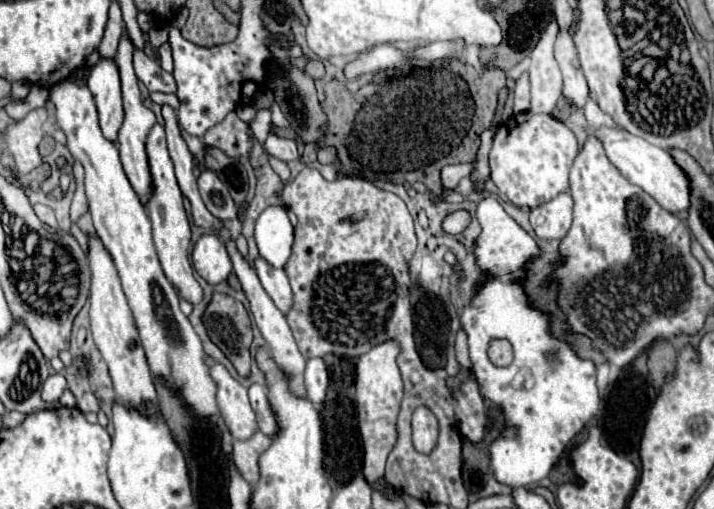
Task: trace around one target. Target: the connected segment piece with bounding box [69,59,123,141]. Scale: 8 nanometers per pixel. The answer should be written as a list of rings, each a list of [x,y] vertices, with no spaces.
[[[101,59],[101,61],[99,61],[97,65],[93,65],[91,69],[85,69],[85,67],[77,69],[69,79],[71,79],[71,81],[75,81],[75,79],[77,79],[77,73],[85,73],[85,71],[89,71],[89,75],[87,75],[87,81],[85,81],[85,83],[87,83],[89,91],[91,91],[91,93],[93,93],[93,97],[95,97],[95,105],[97,105],[97,111],[99,111],[101,131],[103,131],[103,135],[105,135],[107,139],[115,141],[115,139],[117,139],[117,131],[119,131],[119,127],[121,127],[121,117],[123,117],[119,69],[117,69],[117,65],[115,65],[115,61],[113,61],[113,59]]]

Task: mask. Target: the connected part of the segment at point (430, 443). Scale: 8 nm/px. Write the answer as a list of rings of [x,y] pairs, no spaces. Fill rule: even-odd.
[[[419,407],[415,409],[415,421],[413,421],[413,445],[419,453],[429,455],[437,443],[439,437],[439,423],[431,409]]]

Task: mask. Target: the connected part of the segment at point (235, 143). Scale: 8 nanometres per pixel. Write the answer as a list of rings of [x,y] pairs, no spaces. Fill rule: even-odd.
[[[231,111],[219,125],[213,125],[203,135],[207,147],[219,147],[229,157],[249,157],[251,151],[251,137],[249,125]]]

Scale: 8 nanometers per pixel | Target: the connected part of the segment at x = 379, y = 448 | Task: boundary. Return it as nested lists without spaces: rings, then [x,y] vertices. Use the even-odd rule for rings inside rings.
[[[383,341],[379,345],[373,345],[371,351],[363,353],[359,359],[369,359],[369,373],[367,377],[363,375],[361,379],[355,379],[357,387],[357,409],[359,409],[359,431],[363,437],[363,447],[365,447],[365,479],[369,483],[377,481],[385,473],[385,461],[389,451],[393,449],[397,441],[397,409],[403,397],[403,381],[397,365],[401,349],[397,341]]]

